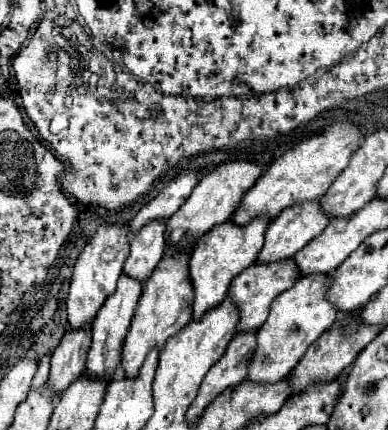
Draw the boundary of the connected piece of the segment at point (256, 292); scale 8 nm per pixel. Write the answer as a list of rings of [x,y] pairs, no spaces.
[[[285,258],[283,262],[273,262],[273,264],[253,264],[247,270],[243,270],[239,276],[233,278],[231,286],[229,286],[229,296],[233,298],[235,306],[239,308],[241,314],[241,322],[239,322],[239,332],[245,330],[253,330],[259,328],[265,320],[267,314],[271,310],[271,302],[285,292],[287,288],[291,288],[297,282],[299,274],[295,274],[295,258]]]

